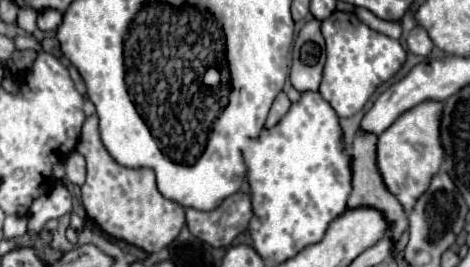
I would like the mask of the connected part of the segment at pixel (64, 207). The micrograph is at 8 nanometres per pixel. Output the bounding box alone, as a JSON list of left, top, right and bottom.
[28,185,72,233]

